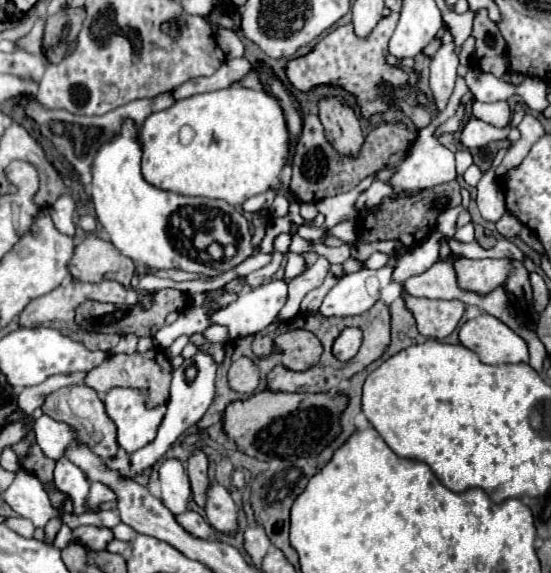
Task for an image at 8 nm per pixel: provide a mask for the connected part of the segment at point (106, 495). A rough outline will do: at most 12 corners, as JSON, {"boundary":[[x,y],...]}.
{"boundary":[[101,481],[91,483],[89,507],[113,501],[115,493]]}

